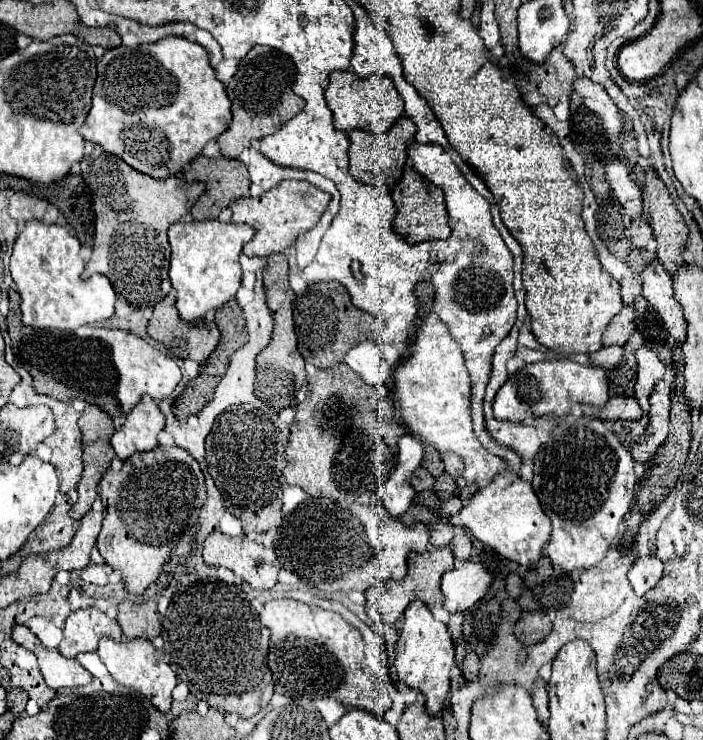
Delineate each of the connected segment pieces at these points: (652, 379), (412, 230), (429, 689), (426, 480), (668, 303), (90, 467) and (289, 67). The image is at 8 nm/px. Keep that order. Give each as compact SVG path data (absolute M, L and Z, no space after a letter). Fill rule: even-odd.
M639 348L637 350L637 384L635 384L635 398L641 404L643 414L649 414L649 394L653 392L653 386L663 380L665 376L665 366L657 358L657 354L649 348Z
M405 166L403 178L391 190L391 198L397 208L397 214L393 218L393 230L399 232L409 244L417 244L423 240L449 238L451 228L449 228L443 190L437 188L433 182L425 180L413 166Z
M411 602L403 616L403 626L399 630L395 652L395 668L399 680L409 688L417 688L425 696L425 706L431 716L439 714L447 700L451 686L451 668L455 666L455 650L447 626L437 622L427 606L423 606L423 602Z
M417 468L415 474L413 474L413 478L411 478L411 486L415 488L415 492L431 490L433 488L433 482L435 482L435 478L425 468Z
M659 260L649 266L649 274L641 274L643 280L643 296L659 314L667 332L675 338L677 346L681 346L687 338L687 326L681 312L681 304L673 296L671 276L665 274L665 268Z
M87 406L79 418L79 428L83 432L83 476L77 484L77 490L79 490L79 500L71 506L69 514L73 520L81 520L85 516L85 512L91 510L91 504L95 502L97 494L99 494L99 482L105 474L105 470L109 468L111 460L115 458L115 452L111 448L111 436L115 434L115 426L113 426L113 420L109 418L109 414L105 414L99 406Z
M255 46L239 62L237 74L225 84L225 92L231 100L231 126L217 138L219 152L225 158L237 158L241 150L249 148L255 140L261 140L269 134L275 134L287 120L291 120L303 106L303 98L293 94L293 60L269 46Z

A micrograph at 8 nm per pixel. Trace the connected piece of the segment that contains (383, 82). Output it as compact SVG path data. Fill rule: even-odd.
M331 72L329 86L325 90L325 100L329 110L333 112L333 126L337 130L367 130L367 132L385 132L393 126L397 118L403 114L403 100L395 90L393 82L385 74L373 74L369 78L357 78L353 72Z

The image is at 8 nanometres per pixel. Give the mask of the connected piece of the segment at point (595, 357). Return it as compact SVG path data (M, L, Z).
M609 346L609 348L601 348L599 352L589 354L591 366L599 366L599 368L615 368L621 360L623 360L623 348L621 346Z

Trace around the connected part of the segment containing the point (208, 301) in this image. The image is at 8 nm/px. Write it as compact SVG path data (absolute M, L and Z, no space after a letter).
M219 220L203 222L177 222L169 228L171 268L169 278L177 292L179 316L189 322L201 322L209 312L219 310L225 302L233 300L241 286L239 254L253 238L255 230L247 224L223 224Z

